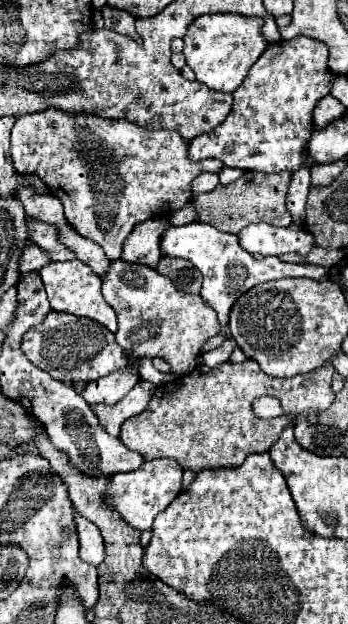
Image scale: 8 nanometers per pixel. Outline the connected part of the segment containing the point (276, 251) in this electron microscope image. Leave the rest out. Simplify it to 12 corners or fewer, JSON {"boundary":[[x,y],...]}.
{"boundary":[[264,222],[242,228],[238,240],[252,256],[306,256],[314,246],[298,226]]}

